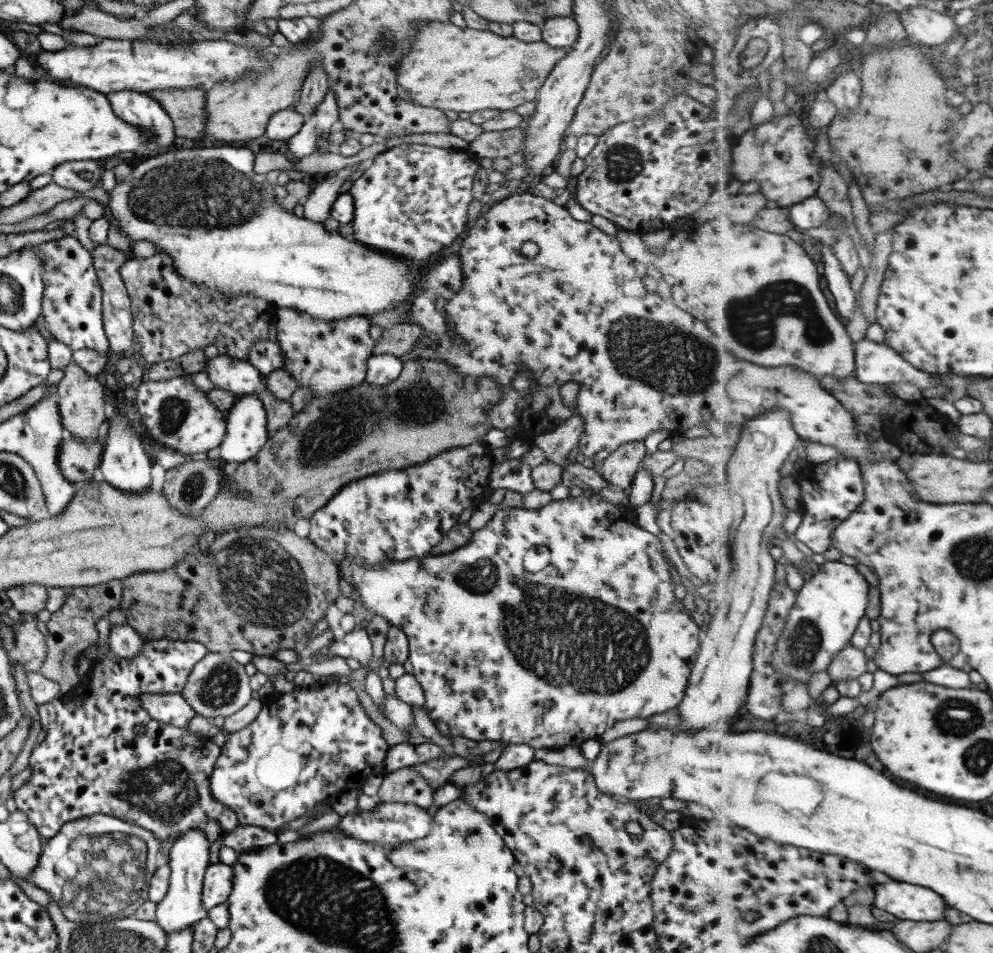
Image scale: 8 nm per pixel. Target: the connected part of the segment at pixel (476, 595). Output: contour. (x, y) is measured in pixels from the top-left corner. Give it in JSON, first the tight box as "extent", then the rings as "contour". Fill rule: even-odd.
{"extent":[337,491,703,750],"contour":[[[596,491],[590,498],[570,496],[566,500],[551,501],[538,509],[526,509],[523,506],[500,509],[482,530],[474,531],[474,535],[464,546],[448,554],[427,554],[378,564],[339,558],[337,564],[342,577],[356,588],[362,605],[405,632],[409,640],[412,674],[425,694],[424,710],[440,734],[449,738],[458,736],[478,742],[498,740],[506,745],[527,744],[536,750],[568,745],[580,747],[585,740],[595,737],[600,739],[605,730],[612,728],[618,720],[647,719],[652,715],[665,713],[670,708],[677,708],[684,698],[684,690],[688,686],[703,634],[689,612],[684,612],[684,602],[680,602],[674,594],[677,584],[669,571],[672,563],[664,554],[658,536],[638,527],[635,509],[608,503]],[[610,680],[618,682],[616,690],[614,686],[610,686]]]}

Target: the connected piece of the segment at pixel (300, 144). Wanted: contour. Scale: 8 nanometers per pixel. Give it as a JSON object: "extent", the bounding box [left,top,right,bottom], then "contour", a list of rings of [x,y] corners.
{"extent":[285,90,340,159],"contour":[[[328,90],[314,115],[307,117],[301,129],[285,141],[290,156],[300,159],[314,153],[317,150],[317,140],[330,134],[330,128],[340,120],[339,116],[335,92]]]}

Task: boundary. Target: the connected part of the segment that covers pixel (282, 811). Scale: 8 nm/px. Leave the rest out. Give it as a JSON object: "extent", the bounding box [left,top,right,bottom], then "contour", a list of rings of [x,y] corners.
{"extent":[211,681,390,828],"contour":[[[348,681],[334,682],[320,690],[290,691],[272,698],[270,704],[263,703],[254,721],[226,738],[211,774],[211,793],[237,814],[240,825],[281,828],[323,801],[332,802],[349,790],[360,789],[370,775],[385,773],[384,758],[390,746]]]}

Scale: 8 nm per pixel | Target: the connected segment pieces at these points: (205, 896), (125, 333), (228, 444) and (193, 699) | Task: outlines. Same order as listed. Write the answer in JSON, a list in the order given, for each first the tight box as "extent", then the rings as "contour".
[{"extent":[202,862,233,911],"contour":[[[217,862],[210,864],[203,878],[202,906],[209,911],[219,904],[226,903],[233,885],[231,866]]]},{"extent":[91,244,133,353],"contour":[[[108,244],[97,245],[94,252],[91,252],[93,265],[100,281],[103,299],[102,316],[105,333],[110,343],[112,353],[130,352],[133,342],[133,314],[131,311],[131,298],[120,274],[120,267],[130,257],[129,254],[120,252]]]},{"extent":[220,392,269,466],"contour":[[[258,392],[239,395],[226,412],[226,434],[220,443],[220,456],[234,466],[253,458],[269,439],[267,412]]]},{"extent":[182,651,252,718],"contour":[[[228,651],[223,653],[208,653],[201,661],[198,661],[190,672],[182,696],[195,710],[198,716],[204,718],[228,718],[231,714],[244,708],[252,698],[252,689],[249,683],[250,677],[244,671],[244,665],[232,659]]]}]

